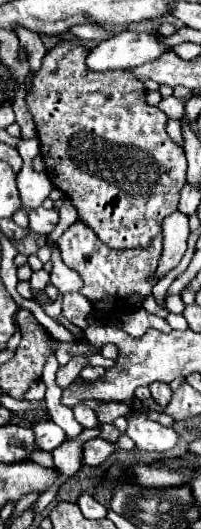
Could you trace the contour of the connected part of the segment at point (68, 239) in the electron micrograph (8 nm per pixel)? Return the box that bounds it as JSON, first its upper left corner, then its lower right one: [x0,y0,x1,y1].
[57,222,161,308]

